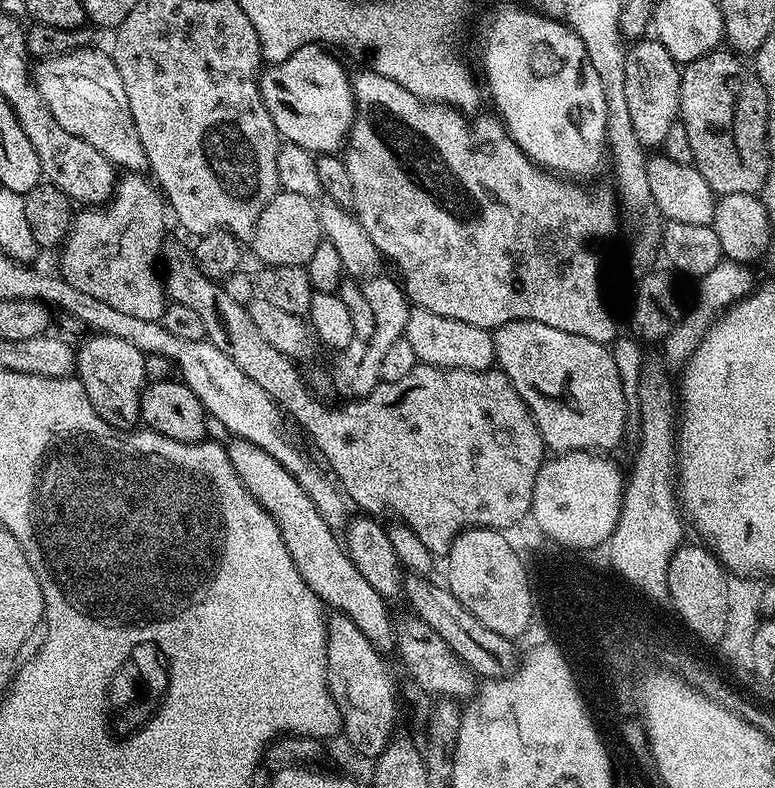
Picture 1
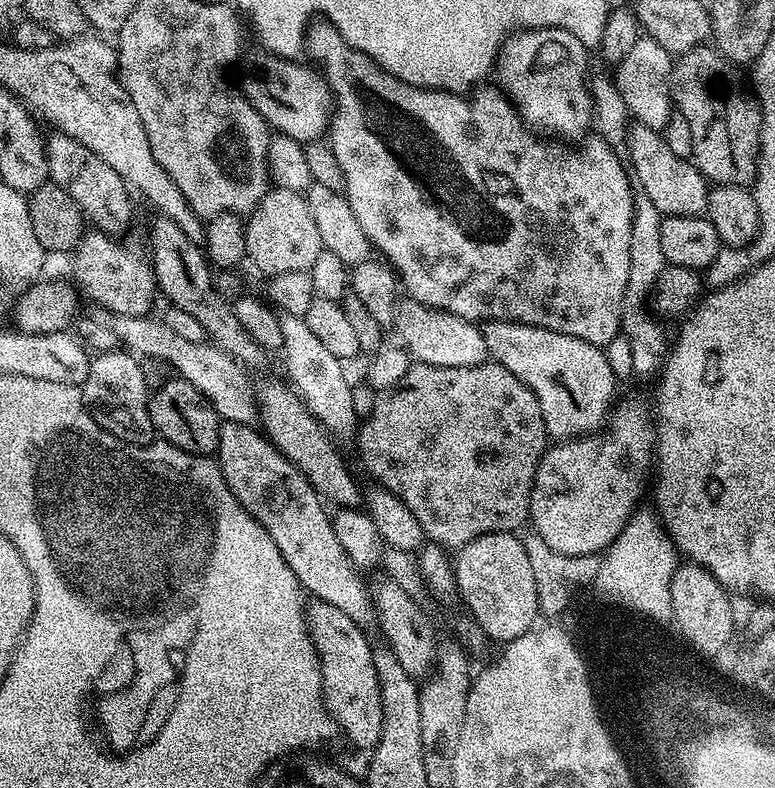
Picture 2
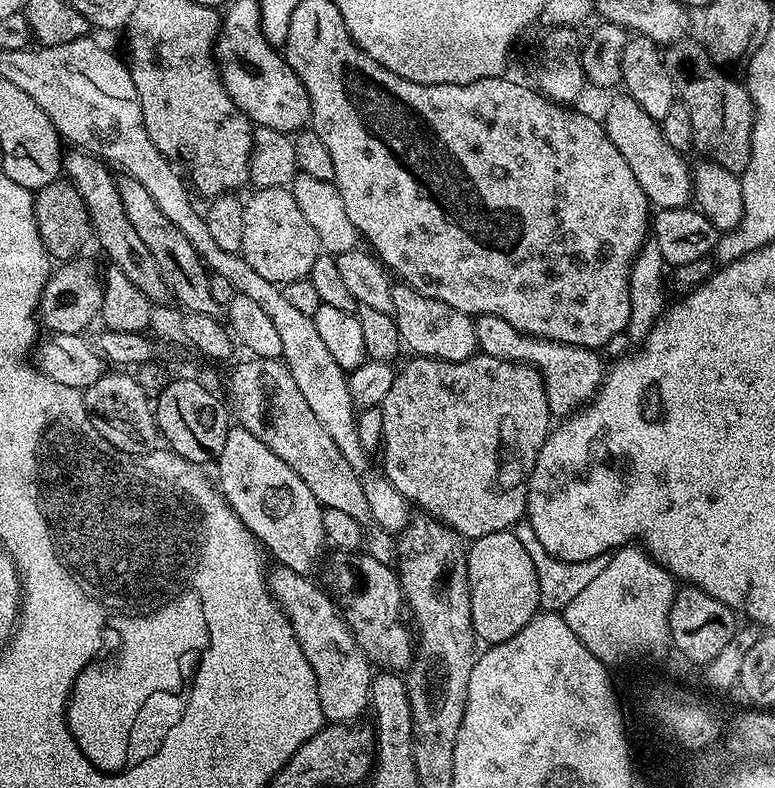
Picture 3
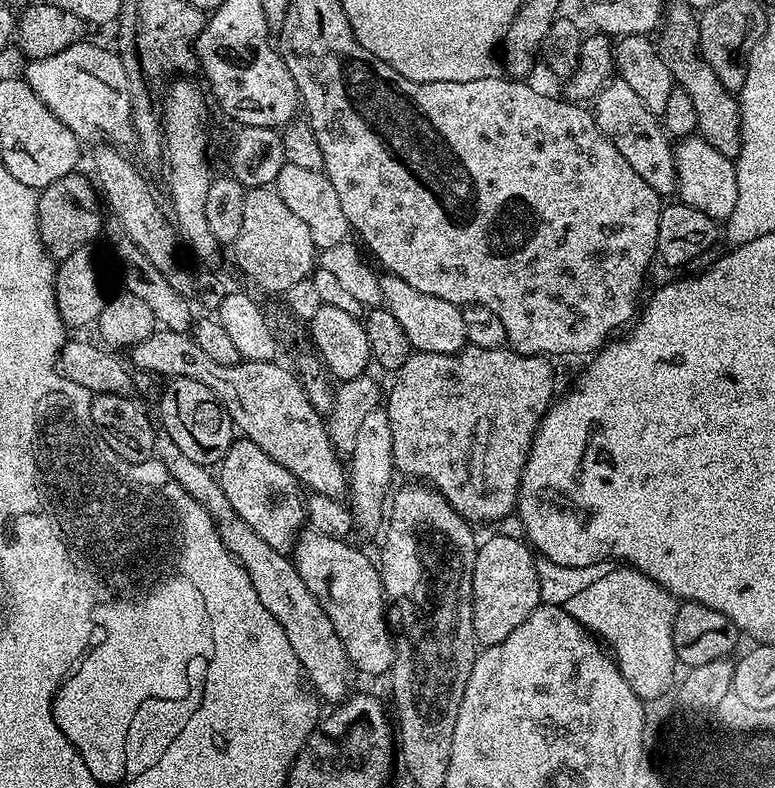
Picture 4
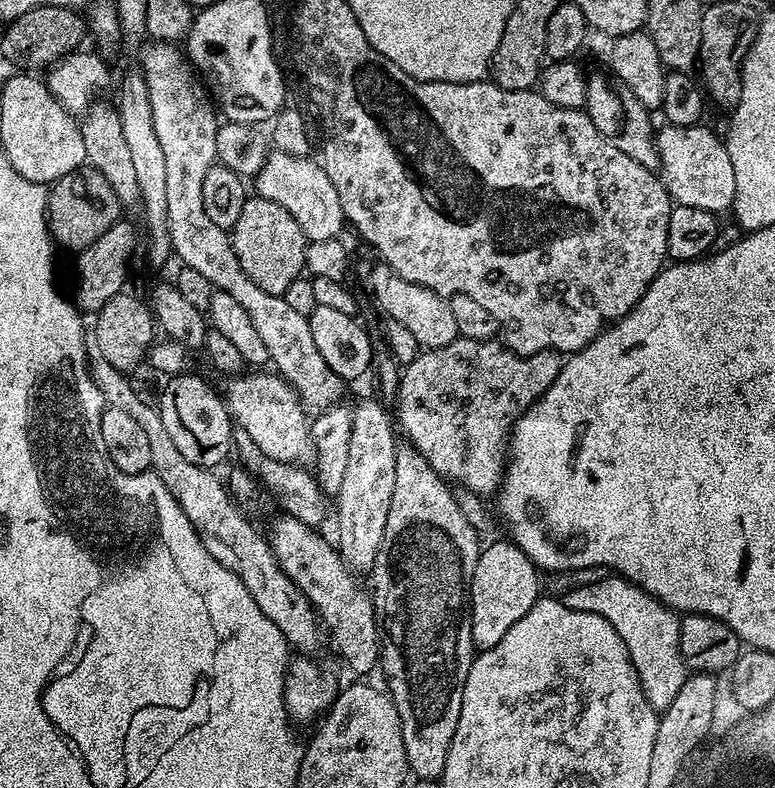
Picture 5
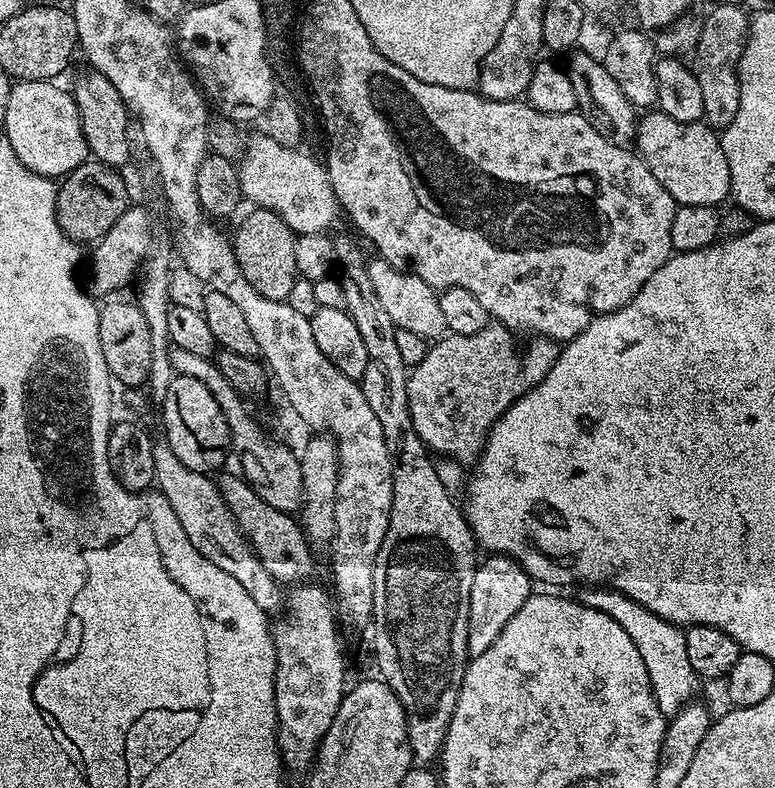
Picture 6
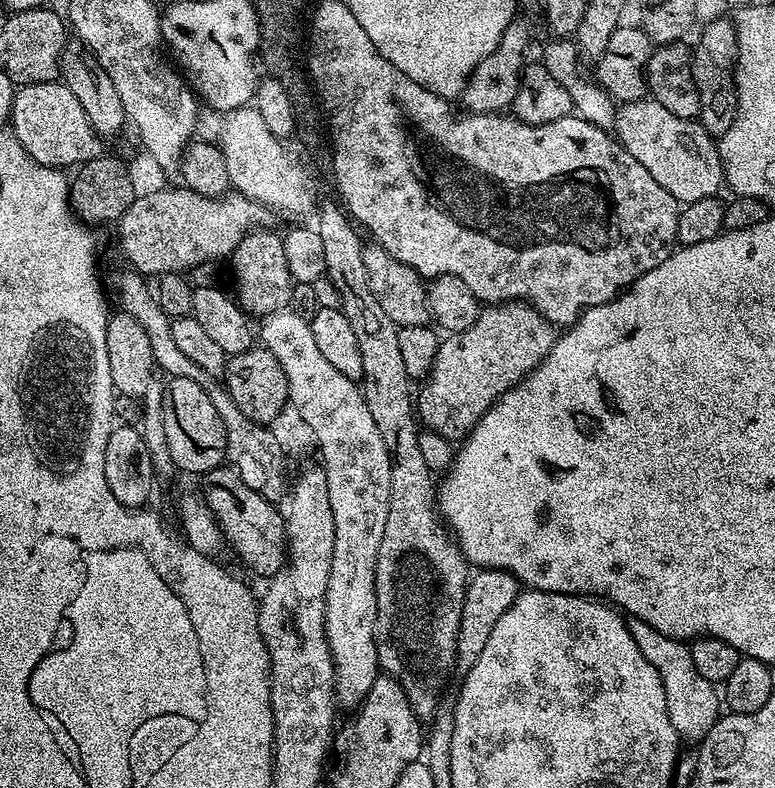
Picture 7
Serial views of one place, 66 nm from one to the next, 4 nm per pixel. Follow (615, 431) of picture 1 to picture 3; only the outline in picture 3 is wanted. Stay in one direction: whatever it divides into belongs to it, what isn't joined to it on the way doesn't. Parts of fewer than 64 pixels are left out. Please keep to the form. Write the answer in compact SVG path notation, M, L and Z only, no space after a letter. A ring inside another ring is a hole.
M494 314L479 315L474 319L474 338L476 347L483 355L512 360L516 364L528 364L540 371L546 386L546 402L553 417L567 418L579 412L597 392L604 382L606 364L600 361L601 353L591 348L570 346L553 340L539 340L525 332L514 330L506 318Z

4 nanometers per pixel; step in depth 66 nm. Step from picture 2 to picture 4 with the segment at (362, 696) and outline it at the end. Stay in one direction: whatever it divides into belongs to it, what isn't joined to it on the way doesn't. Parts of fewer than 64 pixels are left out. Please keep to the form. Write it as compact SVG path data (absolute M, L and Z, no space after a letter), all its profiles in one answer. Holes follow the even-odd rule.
M164 431L156 433L155 455L166 466L166 470L190 494L190 498L198 501L210 514L210 518L216 523L218 534L222 538L222 546L226 546L228 553L244 567L246 574L250 574L250 582L254 582L254 591L262 601L262 606L274 614L278 626L286 630L286 638L293 648L294 654L298 654L298 662L310 685L311 691L321 701L329 700L329 705L336 706L349 695L348 675L353 675L352 663L348 660L346 646L342 646L342 638L338 638L338 630L334 630L334 622L326 618L326 610L318 606L318 598L306 590L306 582L302 582L302 574L298 574L295 563L285 553L274 550L267 542L262 542L242 518L230 506L226 494L222 494L219 479L212 476L207 467L198 462L190 462L178 446Z

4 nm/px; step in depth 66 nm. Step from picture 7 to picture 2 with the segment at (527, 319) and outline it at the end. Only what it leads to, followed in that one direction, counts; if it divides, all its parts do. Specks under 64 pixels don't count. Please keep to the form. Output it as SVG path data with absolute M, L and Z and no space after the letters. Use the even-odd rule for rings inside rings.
M485 362L478 366L430 366L429 364L413 363L412 369L392 388L377 395L374 406L363 417L354 437L354 445L360 451L360 464L373 476L375 483L393 492L409 507L410 513L421 524L425 537L433 544L439 544L445 550L458 550L463 544L470 543L474 538L494 534L495 532L511 532L523 529L530 520L532 506L532 483L546 449L550 437L542 422L542 410L538 410L538 398L506 366L495 362Z

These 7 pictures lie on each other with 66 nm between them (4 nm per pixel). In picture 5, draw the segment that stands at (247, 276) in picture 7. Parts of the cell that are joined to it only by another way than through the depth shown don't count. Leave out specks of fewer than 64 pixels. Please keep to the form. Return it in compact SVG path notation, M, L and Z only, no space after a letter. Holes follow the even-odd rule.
M249 195L242 206L242 214L238 222L230 229L234 254L238 262L242 262L242 270L266 294L283 296L290 282L301 279L305 271L304 259L310 243L302 234L302 226L290 218L288 211L278 202L270 202L270 198Z

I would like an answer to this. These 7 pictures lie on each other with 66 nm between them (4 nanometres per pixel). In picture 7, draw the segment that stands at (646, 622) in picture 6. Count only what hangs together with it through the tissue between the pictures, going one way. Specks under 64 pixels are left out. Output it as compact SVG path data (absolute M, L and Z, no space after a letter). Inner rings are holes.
M633 618L628 620L628 629L634 642L638 642L638 650L642 650L646 662L650 662L650 666L658 670L658 678L662 678L666 710L670 714L670 722L674 722L674 730L685 741L699 741L722 715L722 696L717 685L706 682L706 678L698 674L691 647L685 641L670 638L662 634L662 630L654 630L654 626Z

